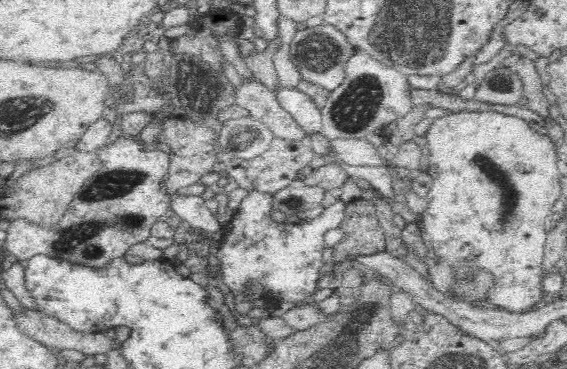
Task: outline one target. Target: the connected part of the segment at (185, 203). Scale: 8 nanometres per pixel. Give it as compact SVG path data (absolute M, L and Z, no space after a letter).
M183 192L172 197L169 208L183 221L184 226L201 229L206 234L215 234L223 225L220 222L212 222L215 216L208 211L205 201L201 196Z

